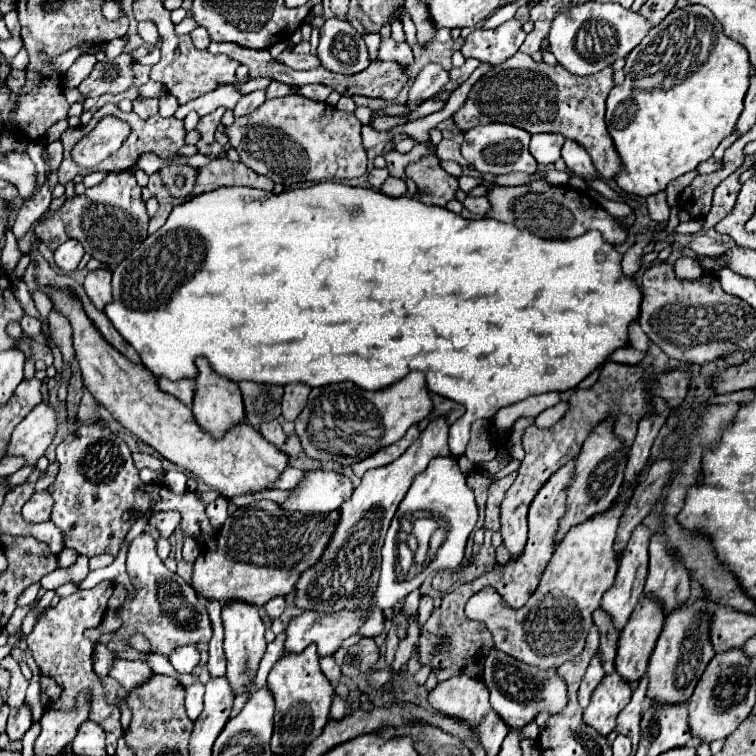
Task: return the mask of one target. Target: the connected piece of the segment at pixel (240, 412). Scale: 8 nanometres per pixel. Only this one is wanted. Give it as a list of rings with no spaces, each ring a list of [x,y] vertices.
[[[204,357],[196,359],[196,367],[198,367],[198,375],[196,375],[196,399],[192,405],[192,413],[196,417],[196,423],[208,431],[210,435],[224,435],[232,425],[238,425],[244,421],[244,403],[242,403],[242,395],[240,389],[234,381],[214,373],[214,369],[208,365],[208,361]]]

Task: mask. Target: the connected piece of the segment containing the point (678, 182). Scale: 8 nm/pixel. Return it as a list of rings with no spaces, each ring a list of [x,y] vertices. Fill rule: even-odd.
[[[690,171],[690,173],[686,173],[686,175],[682,175],[682,177],[678,177],[678,179],[674,179],[668,187],[666,187],[666,193],[668,193],[668,203],[670,205],[674,205],[674,195],[678,195],[688,183],[692,183],[692,179],[698,175],[698,171]]]

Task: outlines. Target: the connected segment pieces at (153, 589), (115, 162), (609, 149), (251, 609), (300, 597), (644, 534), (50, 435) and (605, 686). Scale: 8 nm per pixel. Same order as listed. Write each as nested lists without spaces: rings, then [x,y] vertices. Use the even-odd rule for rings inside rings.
[[[142,533],[130,543],[128,575],[130,575],[132,583],[136,585],[138,593],[132,601],[128,601],[128,599],[124,601],[124,605],[122,605],[124,625],[122,625],[122,629],[116,631],[114,641],[108,643],[110,649],[114,649],[114,651],[128,649],[124,639],[134,633],[142,633],[150,641],[152,651],[166,655],[166,657],[178,645],[190,645],[190,643],[200,645],[200,643],[210,641],[212,625],[208,619],[208,611],[204,607],[204,599],[200,599],[196,595],[196,591],[192,591],[192,587],[182,577],[178,577],[176,573],[170,573],[164,567],[162,559],[156,555],[156,541],[152,539],[152,535]]]
[[[106,105],[106,107],[102,107],[102,109],[98,109],[98,111],[94,113],[94,117],[92,117],[92,121],[90,121],[88,125],[78,127],[78,129],[66,129],[61,135],[60,140],[63,144],[64,153],[58,175],[66,175],[66,181],[60,181],[62,185],[68,183],[68,181],[72,181],[72,179],[76,177],[76,163],[72,163],[72,155],[70,155],[72,147],[74,147],[84,135],[88,135],[88,131],[92,131],[92,127],[96,127],[98,119],[102,119],[102,117],[106,117],[106,115],[116,115],[116,117],[120,117],[120,119],[128,121],[128,123],[132,125],[132,135],[128,135],[128,139],[124,141],[124,145],[120,147],[120,151],[118,151],[116,155],[112,155],[112,157],[108,157],[104,163],[100,163],[100,169],[104,169],[104,171],[126,171],[126,169],[130,169],[130,167],[136,165],[136,161],[138,161],[138,157],[140,157],[142,153],[148,153],[148,151],[152,151],[152,153],[156,153],[156,155],[168,159],[168,157],[174,157],[176,151],[184,145],[186,129],[184,129],[184,123],[182,123],[180,119],[176,119],[176,117],[164,119],[164,117],[160,117],[160,115],[152,115],[150,119],[144,121],[144,119],[140,119],[140,117],[138,117],[136,113],[132,113],[132,111],[126,115],[126,113],[122,113],[116,105]],[[64,155],[66,155],[66,161],[68,161],[66,165],[64,164]]]
[[[518,51],[514,57],[500,63],[498,67],[492,67],[474,83],[462,109],[458,109],[452,119],[460,133],[488,123],[508,123],[528,131],[530,135],[560,133],[566,139],[580,143],[588,151],[602,179],[612,179],[622,165],[604,121],[604,103],[610,89],[614,87],[612,75],[612,67],[604,67],[604,71],[592,73],[588,77],[576,77],[562,65],[552,67],[544,61],[536,63],[530,55]]]
[[[242,601],[236,603],[228,603],[228,607],[222,609],[222,621],[224,621],[224,653],[226,653],[226,679],[232,687],[234,695],[246,693],[248,685],[252,683],[252,679],[256,677],[258,671],[258,663],[262,661],[264,653],[266,653],[266,639],[264,639],[264,623],[258,615],[256,605],[248,605]]]
[[[440,417],[420,433],[420,437],[408,447],[408,451],[392,461],[390,465],[370,469],[362,483],[354,489],[352,497],[340,507],[340,519],[336,525],[336,531],[332,533],[332,543],[328,543],[328,549],[324,549],[324,555],[316,565],[312,565],[304,575],[300,575],[296,583],[296,607],[304,611],[326,611],[336,613],[342,609],[348,611],[360,611],[364,615],[364,623],[358,631],[362,637],[378,637],[384,629],[384,613],[374,603],[376,583],[380,577],[380,549],[384,545],[384,537],[388,531],[388,525],[404,499],[414,475],[422,473],[430,459],[434,457],[448,457],[448,425]]]
[[[640,525],[636,527],[636,531],[632,533],[630,541],[628,541],[628,547],[624,551],[624,555],[620,557],[620,563],[618,563],[618,577],[614,581],[614,585],[604,593],[602,597],[602,603],[600,603],[600,609],[606,611],[610,617],[612,617],[612,623],[618,631],[624,629],[624,625],[628,623],[634,607],[638,605],[640,597],[642,597],[642,591],[644,591],[644,579],[646,579],[646,569],[648,569],[648,543],[650,543],[650,529]]]
[[[40,403],[32,413],[16,427],[6,449],[8,455],[22,455],[28,459],[28,465],[34,465],[48,449],[56,435],[58,415],[50,403]]]
[[[612,673],[604,677],[604,681],[596,687],[590,705],[584,709],[584,723],[606,737],[614,731],[616,717],[628,705],[630,695],[632,689],[620,675]]]

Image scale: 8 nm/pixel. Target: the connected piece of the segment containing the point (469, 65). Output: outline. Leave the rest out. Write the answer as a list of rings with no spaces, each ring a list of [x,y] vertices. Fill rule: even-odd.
[[[468,59],[462,67],[458,67],[458,69],[452,69],[448,75],[450,75],[450,81],[446,83],[446,87],[442,89],[442,91],[454,91],[456,87],[460,87],[470,75],[472,75],[472,71],[478,67],[480,63],[476,63],[474,59]]]

